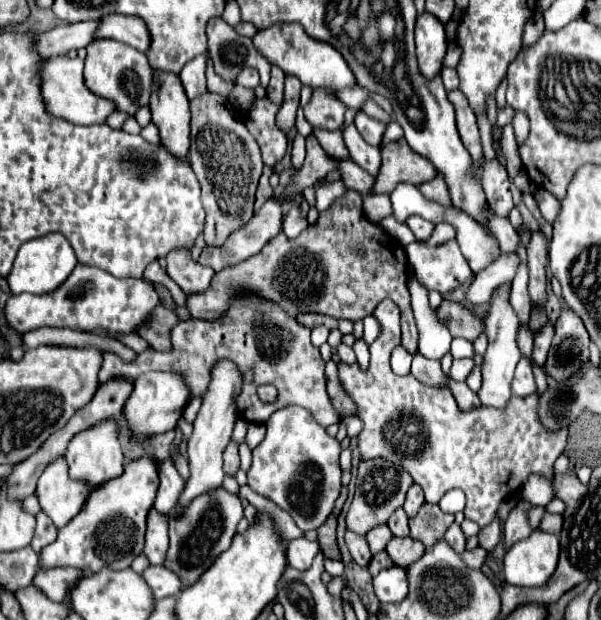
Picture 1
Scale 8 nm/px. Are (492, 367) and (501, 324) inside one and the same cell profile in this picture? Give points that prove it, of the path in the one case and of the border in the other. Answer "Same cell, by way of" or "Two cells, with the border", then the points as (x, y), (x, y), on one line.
Same cell, by way of (498, 362)

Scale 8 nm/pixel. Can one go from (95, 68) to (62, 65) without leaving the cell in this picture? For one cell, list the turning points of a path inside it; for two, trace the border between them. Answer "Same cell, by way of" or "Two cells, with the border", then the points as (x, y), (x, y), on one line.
Two cells, with the border (85, 60), (85, 69), (83, 70), (85, 86), (92, 93), (114, 102), (117, 110)

